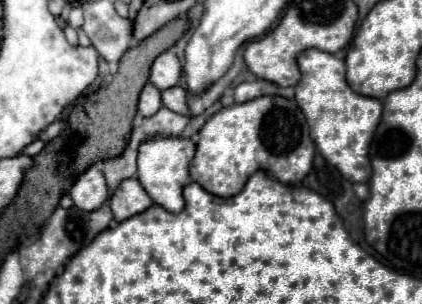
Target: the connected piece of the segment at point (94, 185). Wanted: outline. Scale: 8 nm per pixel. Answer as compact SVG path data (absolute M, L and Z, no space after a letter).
M97 166L87 168L87 172L83 172L77 178L77 182L73 184L69 194L75 202L75 206L85 212L99 208L107 200L107 186L105 186L103 172L97 170Z

